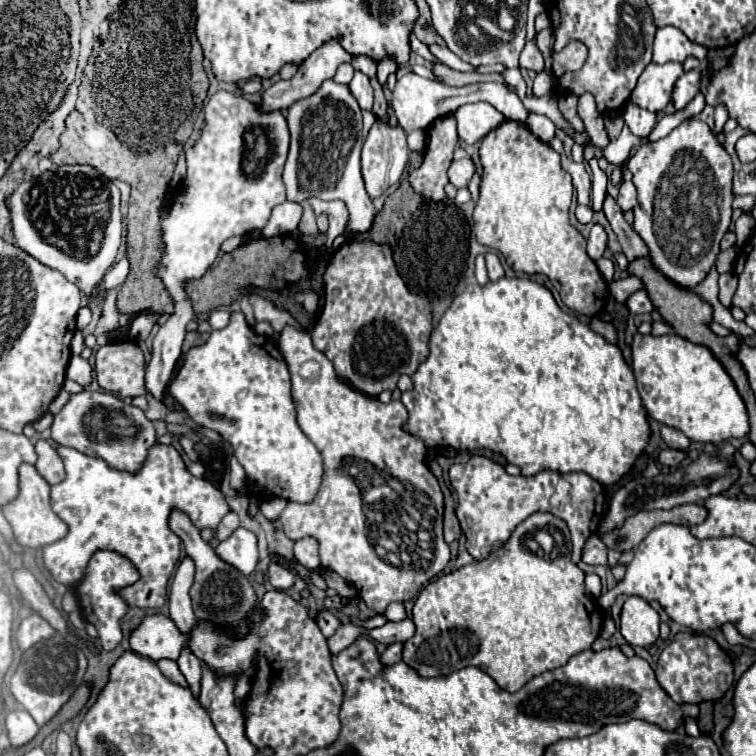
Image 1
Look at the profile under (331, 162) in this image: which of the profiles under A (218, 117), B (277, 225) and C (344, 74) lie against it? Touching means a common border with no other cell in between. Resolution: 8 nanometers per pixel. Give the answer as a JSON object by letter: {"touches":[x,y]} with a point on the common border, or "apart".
{"A":{"touches":[286,155]},"B":{"touches":[293,201]},"C":{"touches":[339,82]}}

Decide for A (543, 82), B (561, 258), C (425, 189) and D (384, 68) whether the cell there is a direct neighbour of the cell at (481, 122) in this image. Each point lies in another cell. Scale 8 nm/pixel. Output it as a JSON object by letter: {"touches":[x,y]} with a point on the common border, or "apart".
{"A":"apart","B":{"touches":[494,129]},"C":{"touches":[456,128]},"D":"apart"}

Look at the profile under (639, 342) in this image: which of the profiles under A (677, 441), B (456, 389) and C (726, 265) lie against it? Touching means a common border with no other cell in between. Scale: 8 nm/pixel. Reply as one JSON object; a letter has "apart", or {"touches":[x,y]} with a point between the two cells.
{"A":{"touches":[678,429]},"B":{"touches":[638,391]},"C":"apart"}

